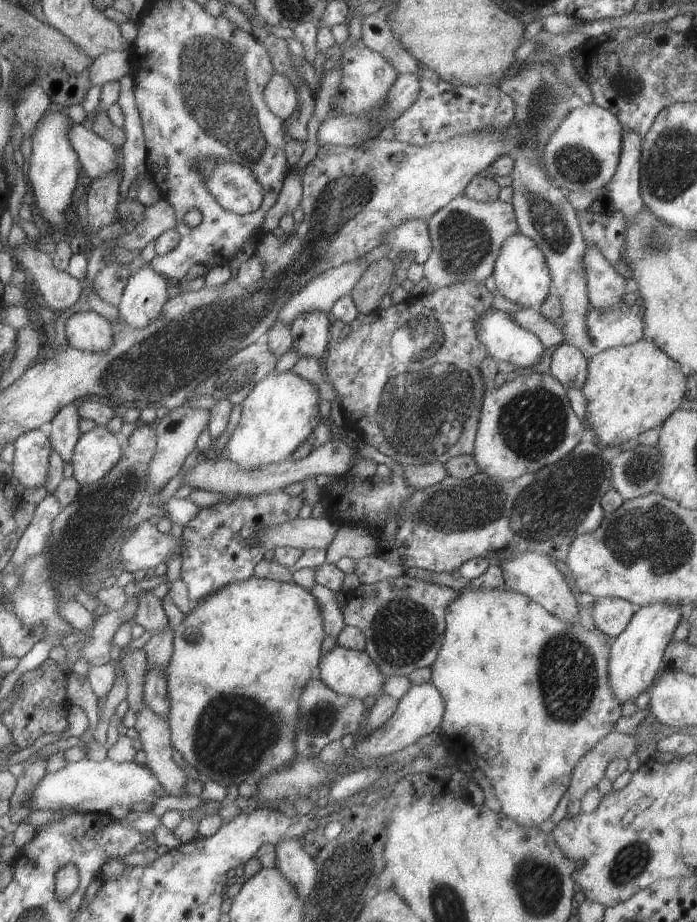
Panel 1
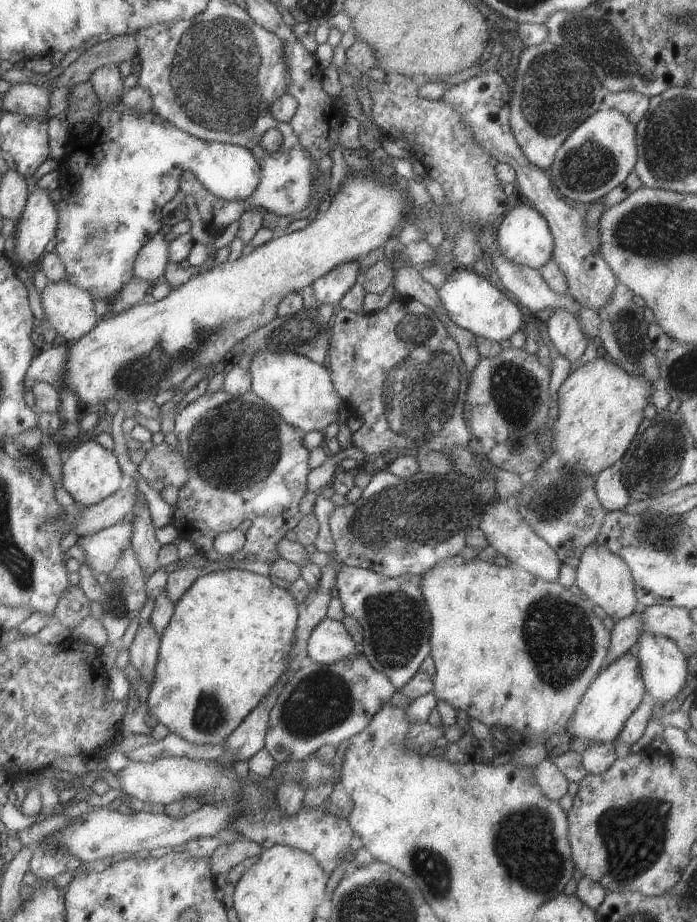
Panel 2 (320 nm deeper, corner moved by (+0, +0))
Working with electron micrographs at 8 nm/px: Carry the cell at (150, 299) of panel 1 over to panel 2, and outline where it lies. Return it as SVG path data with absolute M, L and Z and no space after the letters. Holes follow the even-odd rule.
M157 231L145 242L137 251L132 266L133 276L152 285L162 280L165 265L169 262L168 242L163 235Z

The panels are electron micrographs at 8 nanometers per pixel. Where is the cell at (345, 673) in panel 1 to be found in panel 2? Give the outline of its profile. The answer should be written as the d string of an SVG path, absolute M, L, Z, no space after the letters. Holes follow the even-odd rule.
M328 617L313 627L306 644L307 661L322 665L348 659L359 652L343 623Z

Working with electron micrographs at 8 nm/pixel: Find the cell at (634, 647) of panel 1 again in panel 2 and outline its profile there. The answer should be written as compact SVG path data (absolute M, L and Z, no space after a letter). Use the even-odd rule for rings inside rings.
M635 652L622 654L616 661L608 664L598 672L598 675L589 683L581 695L576 709L569 717L567 726L563 729L570 738L587 740L589 745L597 743L611 743L618 737L625 720L641 702L645 687L639 663Z

